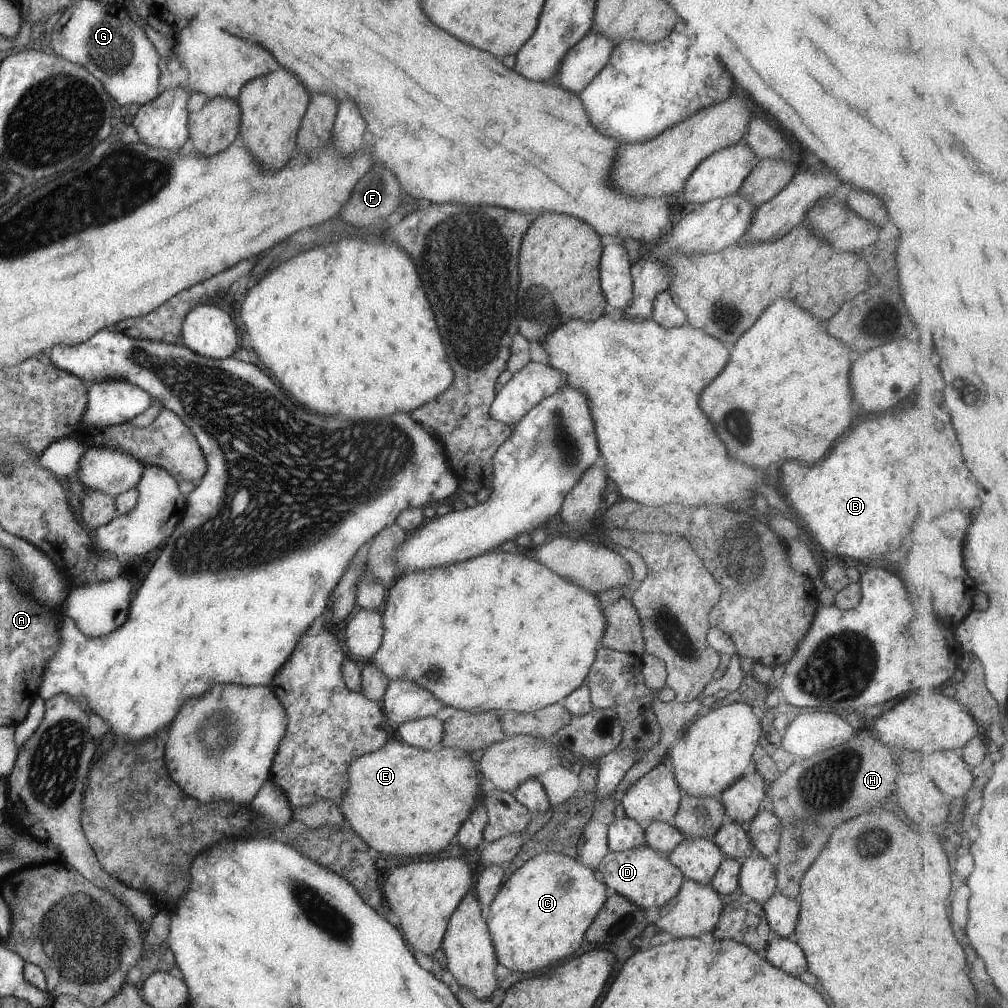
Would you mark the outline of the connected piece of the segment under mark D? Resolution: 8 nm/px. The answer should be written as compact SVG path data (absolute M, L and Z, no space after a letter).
M645 844L626 851L608 852L594 869L601 874L606 887L613 888L643 910L651 906L659 908L673 898L684 879L682 872L669 862L667 854L655 852Z

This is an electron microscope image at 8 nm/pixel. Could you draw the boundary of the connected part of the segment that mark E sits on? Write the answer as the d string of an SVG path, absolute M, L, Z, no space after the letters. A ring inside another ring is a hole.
M388 738L379 750L358 756L348 764L348 783L339 808L345 827L355 832L376 855L435 854L453 841L451 838L478 802L482 777L475 762L463 749L442 746L423 750Z

